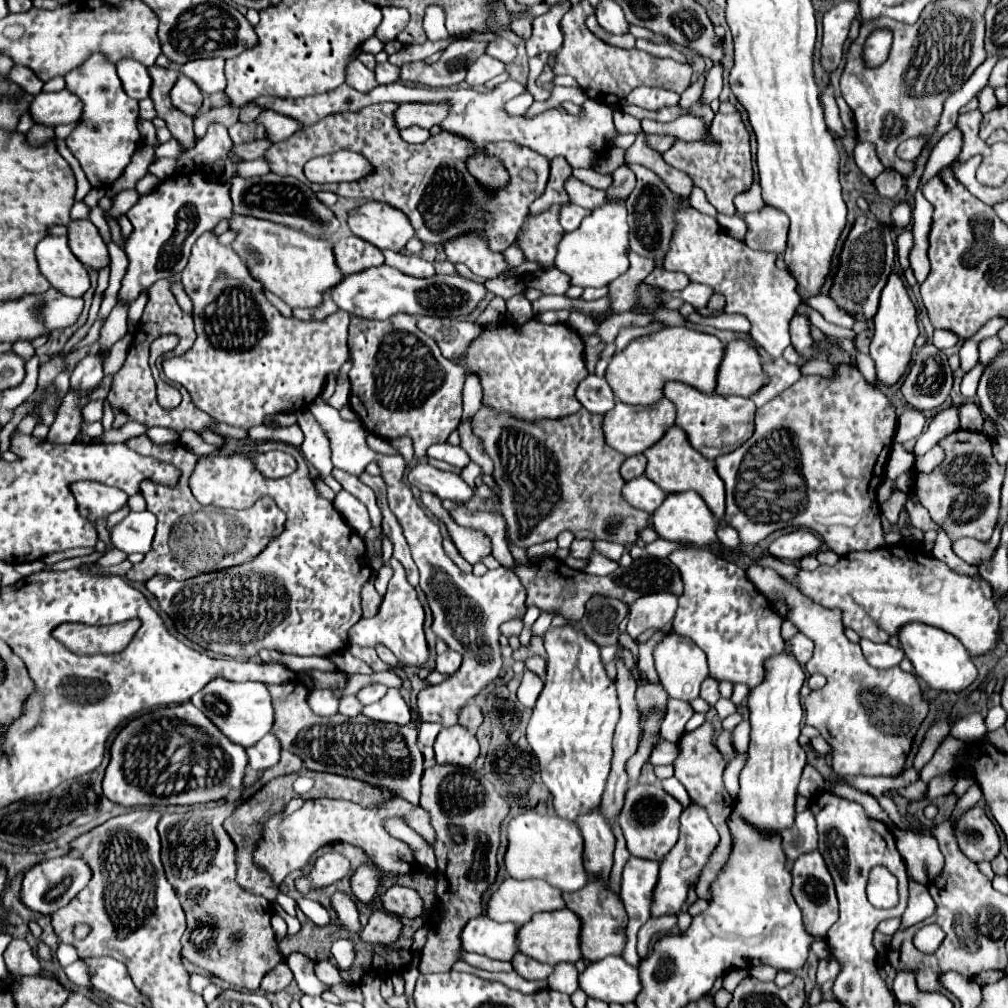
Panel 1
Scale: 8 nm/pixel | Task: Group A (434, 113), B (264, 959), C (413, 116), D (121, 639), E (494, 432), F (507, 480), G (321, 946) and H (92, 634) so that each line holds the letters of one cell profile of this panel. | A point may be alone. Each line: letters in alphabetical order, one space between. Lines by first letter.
A C
B
D H
E F
G

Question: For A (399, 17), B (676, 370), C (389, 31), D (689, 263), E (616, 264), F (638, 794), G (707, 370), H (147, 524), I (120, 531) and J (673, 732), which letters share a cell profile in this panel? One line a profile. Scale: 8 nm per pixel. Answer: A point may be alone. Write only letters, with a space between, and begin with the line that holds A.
A C
B G
D
E
F
H I
J

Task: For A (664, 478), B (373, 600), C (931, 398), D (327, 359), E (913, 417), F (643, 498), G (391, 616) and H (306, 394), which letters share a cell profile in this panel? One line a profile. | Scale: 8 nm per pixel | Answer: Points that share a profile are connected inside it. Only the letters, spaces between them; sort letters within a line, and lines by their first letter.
A
B
C
D H
E
F
G

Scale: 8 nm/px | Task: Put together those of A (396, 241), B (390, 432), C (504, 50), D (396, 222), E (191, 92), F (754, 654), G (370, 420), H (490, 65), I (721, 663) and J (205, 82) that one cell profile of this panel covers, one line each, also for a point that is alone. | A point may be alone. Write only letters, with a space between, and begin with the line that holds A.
A D
B G
C
E
F I
H
J

